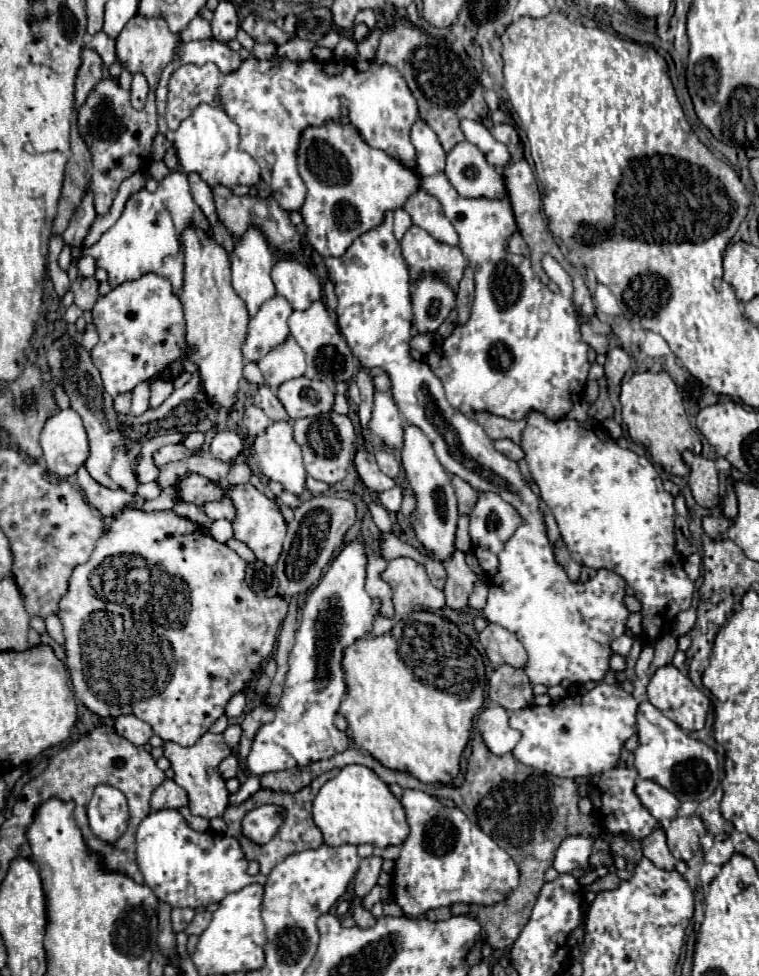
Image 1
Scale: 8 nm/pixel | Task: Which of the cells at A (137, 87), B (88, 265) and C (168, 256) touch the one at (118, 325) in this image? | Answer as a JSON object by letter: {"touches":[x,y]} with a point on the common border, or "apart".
{"A":"apart","B":"apart","C":{"touches":[150,273]}}

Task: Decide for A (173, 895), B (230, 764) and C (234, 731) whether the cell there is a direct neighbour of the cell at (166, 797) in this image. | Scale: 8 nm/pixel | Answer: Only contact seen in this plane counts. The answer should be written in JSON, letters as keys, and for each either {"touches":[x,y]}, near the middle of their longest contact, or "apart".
{"A":{"touches":[165,808]},"B":"apart","C":"apart"}

